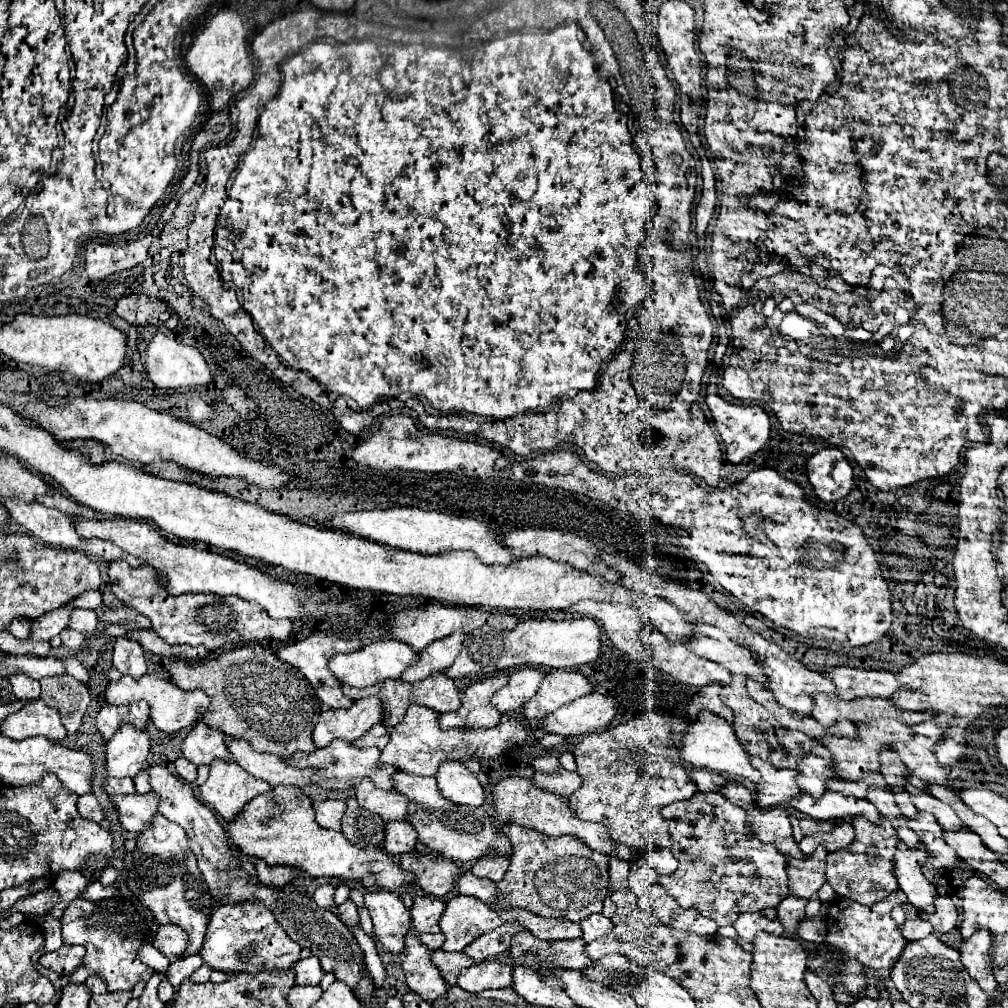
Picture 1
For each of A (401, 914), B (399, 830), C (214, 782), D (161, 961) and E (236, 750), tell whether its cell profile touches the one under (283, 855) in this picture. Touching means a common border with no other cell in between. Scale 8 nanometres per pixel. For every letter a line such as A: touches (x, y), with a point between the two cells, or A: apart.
A: touches (379, 888)
B: touches (389, 853)
C: touches (247, 802)
D: apart
E: touches (288, 784)

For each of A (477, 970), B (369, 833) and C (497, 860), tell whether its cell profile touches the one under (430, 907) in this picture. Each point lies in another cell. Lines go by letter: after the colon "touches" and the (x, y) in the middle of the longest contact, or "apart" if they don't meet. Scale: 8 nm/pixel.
A: apart
B: apart
C: apart

